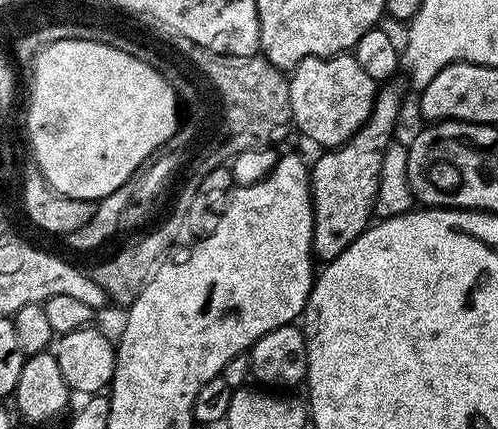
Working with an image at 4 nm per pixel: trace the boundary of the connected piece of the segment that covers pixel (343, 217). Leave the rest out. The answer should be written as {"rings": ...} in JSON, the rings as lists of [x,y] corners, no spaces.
{"rings":[[[384,83],[377,88],[374,107],[362,127],[344,145],[321,152],[321,157],[311,162],[312,210],[314,235],[312,251],[321,262],[333,261],[358,235],[362,235],[374,217],[382,157],[394,141],[392,132],[400,121],[400,108],[404,93],[395,83]]]}

